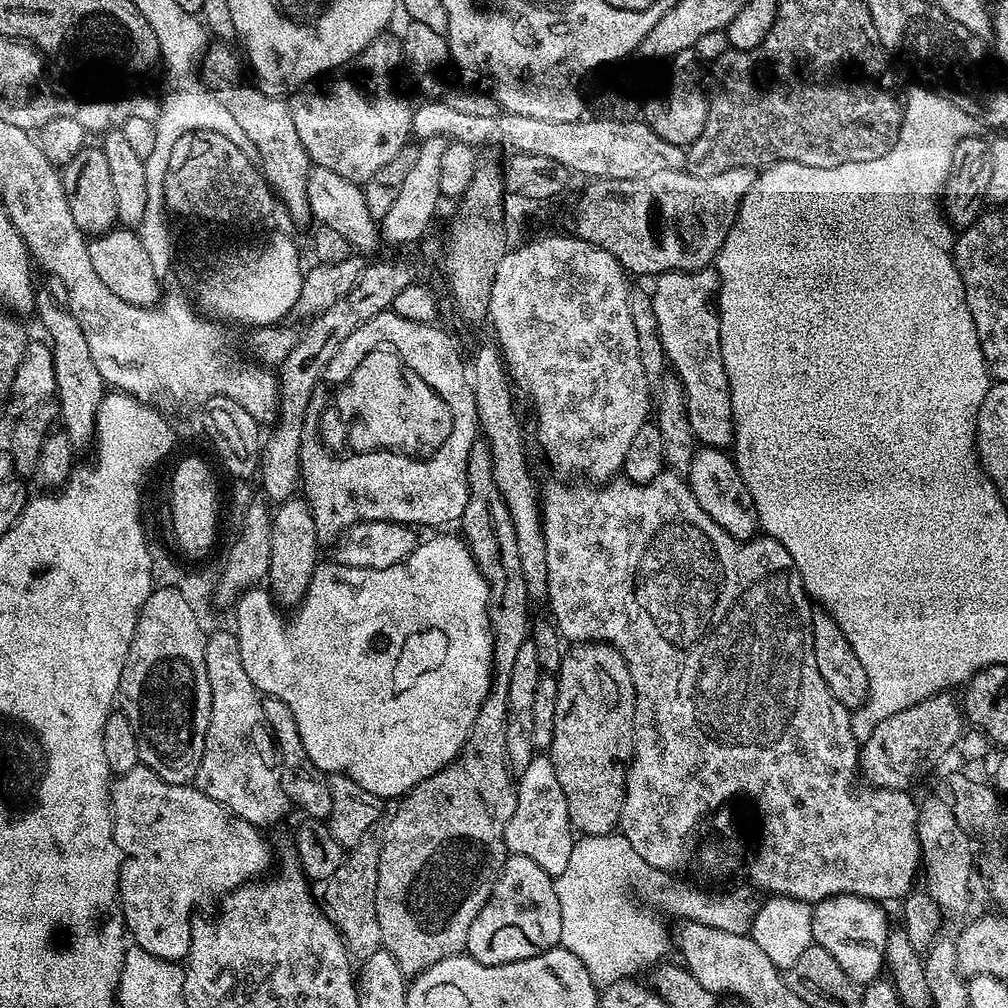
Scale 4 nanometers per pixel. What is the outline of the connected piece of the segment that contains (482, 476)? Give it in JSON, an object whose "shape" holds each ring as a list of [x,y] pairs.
{"shape":[[[477,438],[470,446],[468,459],[468,501],[462,517],[463,539],[467,540],[474,562],[488,583],[488,617],[492,627],[492,679],[488,697],[474,718],[474,726],[461,746],[460,753],[445,768],[430,778],[418,782],[409,792],[399,797],[396,813],[383,825],[384,840],[379,841],[380,865],[376,909],[378,926],[382,930],[383,951],[392,955],[395,967],[405,977],[415,978],[430,966],[451,956],[461,955],[467,949],[470,926],[492,896],[496,879],[504,869],[510,853],[506,842],[506,826],[514,814],[516,784],[508,766],[506,754],[506,726],[508,725],[508,691],[510,674],[518,650],[530,640],[530,597],[524,581],[522,561],[518,558],[518,538],[514,538],[514,522],[510,510],[494,480],[494,462],[490,446]]]}

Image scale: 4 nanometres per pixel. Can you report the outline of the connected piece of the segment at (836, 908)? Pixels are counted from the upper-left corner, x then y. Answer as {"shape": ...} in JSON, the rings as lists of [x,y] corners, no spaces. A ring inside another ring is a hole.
{"shape":[[[828,896],[819,901],[812,910],[815,947],[826,950],[846,970],[853,982],[867,986],[881,979],[886,968],[886,950],[890,923],[881,905],[865,896]]]}

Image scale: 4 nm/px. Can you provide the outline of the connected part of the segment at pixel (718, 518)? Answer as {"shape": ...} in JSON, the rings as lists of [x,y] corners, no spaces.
{"shape":[[[697,447],[693,451],[686,479],[698,506],[702,506],[702,510],[706,510],[706,514],[710,514],[710,518],[714,518],[714,522],[718,522],[735,540],[750,540],[757,535],[760,516],[752,504],[744,475],[725,449]]]}

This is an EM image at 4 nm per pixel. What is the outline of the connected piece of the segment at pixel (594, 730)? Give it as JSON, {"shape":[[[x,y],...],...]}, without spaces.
{"shape":[[[576,642],[563,653],[556,685],[558,706],[554,712],[550,759],[558,774],[558,782],[562,782],[562,794],[566,794],[570,822],[577,833],[585,836],[611,836],[620,823],[634,746],[636,691],[628,664],[612,644]]]}

